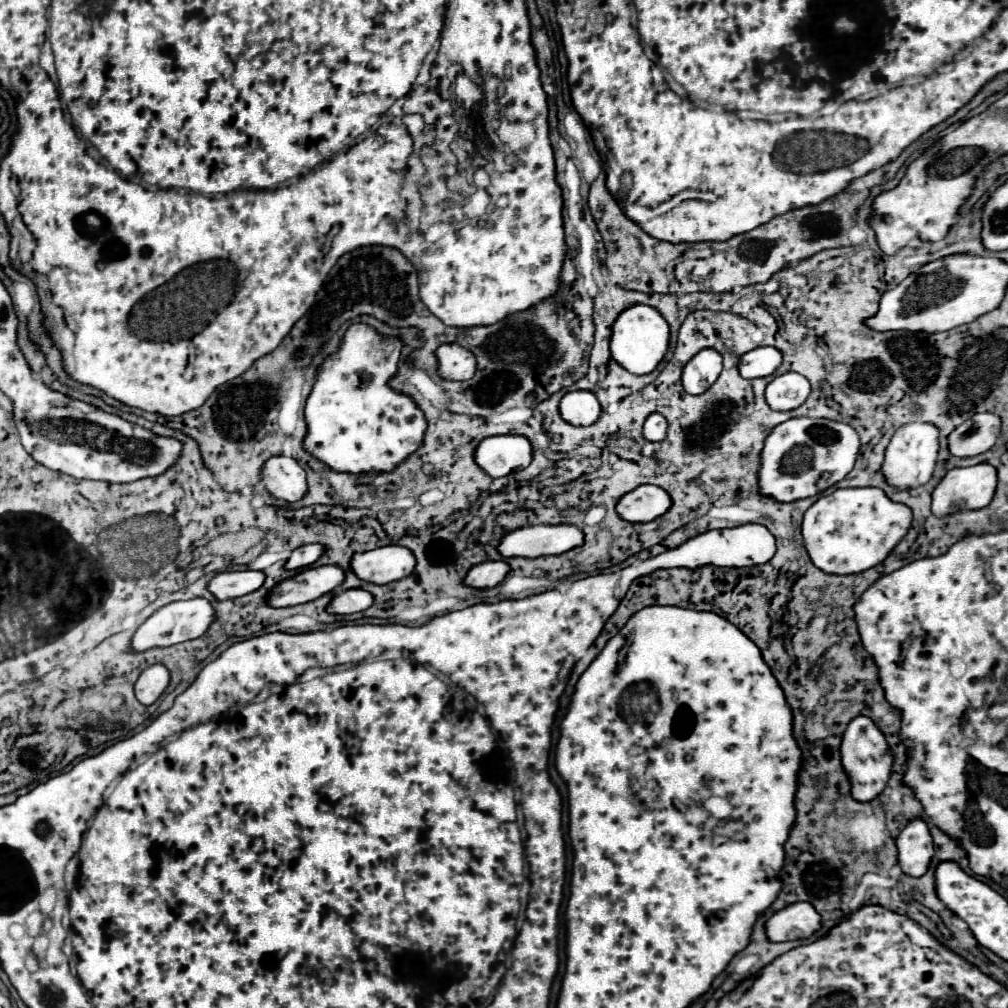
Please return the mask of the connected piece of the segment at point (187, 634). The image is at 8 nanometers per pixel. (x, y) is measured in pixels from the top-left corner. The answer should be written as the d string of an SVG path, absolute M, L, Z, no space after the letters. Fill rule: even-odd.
M193 598L193 600L185 600L185 602L171 602L163 608L159 608L157 612L153 612L133 634L131 638L131 652L145 652L157 646L173 646L185 640L193 640L199 638L209 624L213 622L213 608L211 602L205 598Z

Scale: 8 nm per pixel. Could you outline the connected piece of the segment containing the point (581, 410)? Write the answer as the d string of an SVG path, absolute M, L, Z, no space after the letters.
M575 390L575 392L567 392L561 398L559 414L565 422L569 422L573 426L589 426L599 418L601 406L599 406L597 398L593 396L593 392Z

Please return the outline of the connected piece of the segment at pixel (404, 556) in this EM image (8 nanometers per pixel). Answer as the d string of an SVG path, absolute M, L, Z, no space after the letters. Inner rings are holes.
M381 546L369 552L357 552L351 558L351 570L357 578L373 584L389 584L413 572L413 552L403 546Z

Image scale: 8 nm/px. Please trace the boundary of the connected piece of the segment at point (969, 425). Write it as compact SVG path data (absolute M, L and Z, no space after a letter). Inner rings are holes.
M973 414L961 426L957 426L949 436L949 452L957 458L973 458L987 452L1001 432L1001 420L991 414Z

